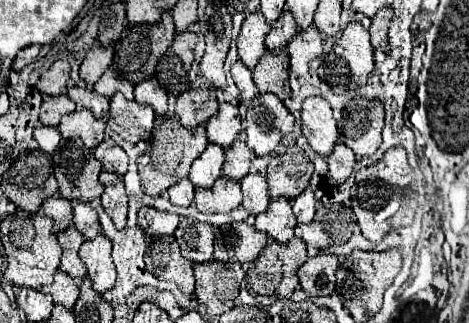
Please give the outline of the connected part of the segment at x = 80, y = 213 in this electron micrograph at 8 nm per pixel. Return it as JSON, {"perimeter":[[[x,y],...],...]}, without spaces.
{"perimeter":[[[74,203],[74,227],[78,227],[86,239],[94,239],[100,233],[98,213],[90,203]]]}

